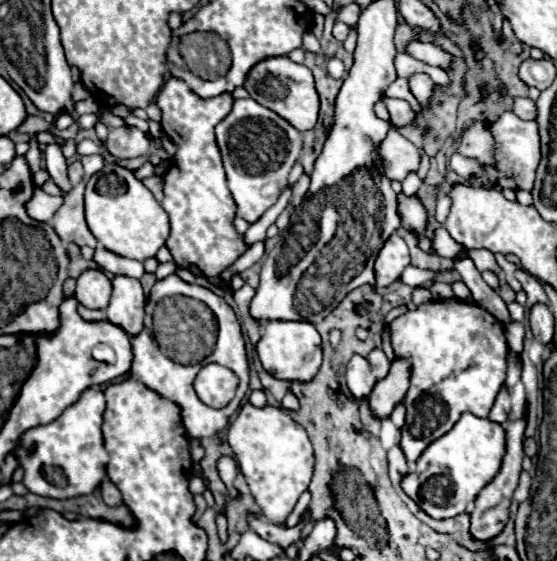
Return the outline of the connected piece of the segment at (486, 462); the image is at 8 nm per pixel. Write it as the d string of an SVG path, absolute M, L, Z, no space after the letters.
M463 413L443 437L435 439L417 459L413 473L401 479L403 491L433 519L449 519L467 511L477 493L495 477L505 453L505 431L489 419Z

